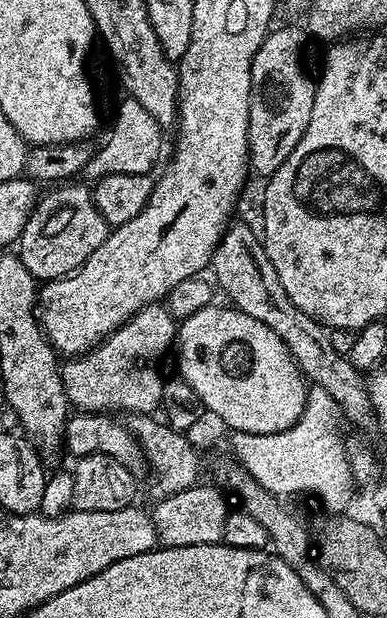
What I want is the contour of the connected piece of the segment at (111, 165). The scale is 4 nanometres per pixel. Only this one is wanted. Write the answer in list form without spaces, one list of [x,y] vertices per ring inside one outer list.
[[[127,96],[118,105],[114,113],[114,122],[110,125],[110,134],[106,142],[96,149],[88,164],[83,167],[80,177],[83,182],[96,183],[108,175],[140,175],[150,173],[162,153],[162,133],[164,127],[136,103],[136,99]]]

